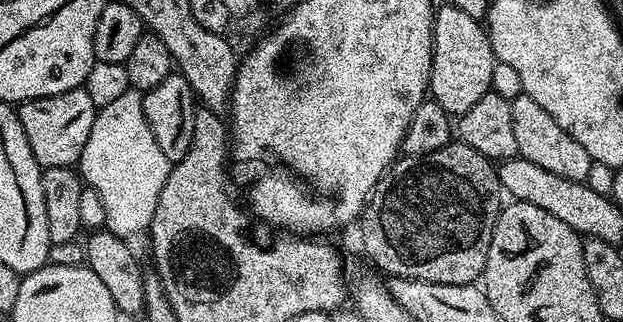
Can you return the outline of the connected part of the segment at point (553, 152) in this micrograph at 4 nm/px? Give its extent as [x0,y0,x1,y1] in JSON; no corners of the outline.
[511,94,593,183]

